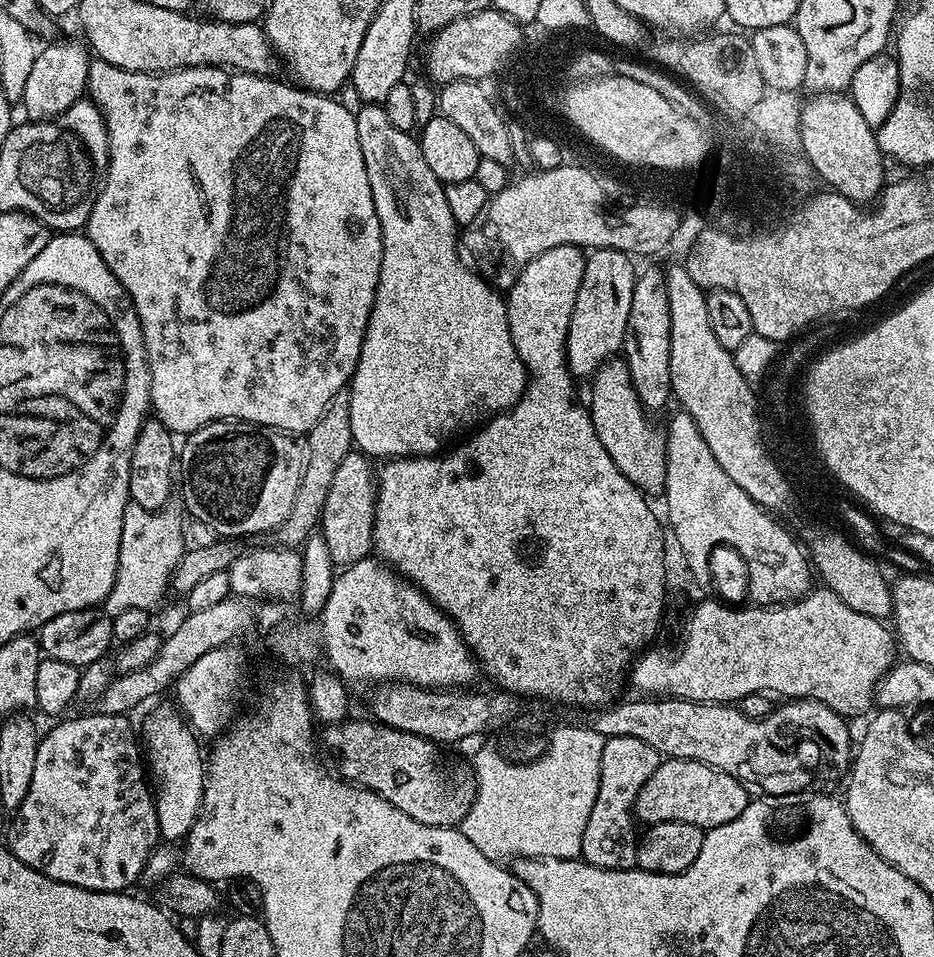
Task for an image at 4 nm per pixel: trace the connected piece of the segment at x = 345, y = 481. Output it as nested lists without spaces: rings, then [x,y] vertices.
[[[353,450],[342,458],[338,471],[330,481],[330,494],[326,494],[326,506],[320,515],[319,535],[326,538],[330,558],[337,566],[356,564],[369,559],[374,545],[374,518],[376,517],[376,478],[373,461],[359,450]]]

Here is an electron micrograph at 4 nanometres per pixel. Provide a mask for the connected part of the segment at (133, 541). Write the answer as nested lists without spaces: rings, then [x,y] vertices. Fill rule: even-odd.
[[[132,501],[123,511],[119,566],[114,586],[102,605],[108,615],[113,617],[128,609],[155,609],[154,606],[169,591],[173,571],[186,551],[186,543],[179,516],[168,511],[150,512]]]

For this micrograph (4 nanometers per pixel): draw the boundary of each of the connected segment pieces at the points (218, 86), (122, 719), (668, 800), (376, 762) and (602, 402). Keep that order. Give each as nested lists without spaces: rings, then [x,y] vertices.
[[[96,58],[88,66],[87,95],[93,104],[104,115],[104,125],[108,131],[108,172],[104,176],[104,185],[100,188],[98,198],[94,202],[94,210],[90,210],[90,218],[86,225],[88,241],[95,246],[98,254],[110,266],[114,278],[122,282],[128,292],[132,305],[140,319],[140,329],[144,335],[144,349],[148,359],[148,374],[152,387],[151,411],[155,419],[160,420],[174,434],[197,432],[202,426],[213,424],[215,420],[243,420],[246,424],[259,424],[261,428],[274,428],[277,432],[289,434],[306,434],[324,416],[334,397],[349,387],[354,370],[358,366],[358,358],[362,350],[364,335],[368,329],[368,319],[372,313],[372,303],[376,297],[376,288],[380,284],[380,267],[382,266],[382,226],[378,222],[378,214],[374,210],[374,198],[370,190],[370,178],[366,178],[366,162],[362,162],[362,146],[358,143],[358,126],[356,113],[346,110],[339,99],[323,92],[310,92],[307,88],[295,83],[283,84],[277,78],[255,76],[249,72],[238,72],[227,68],[207,68],[205,64],[197,68],[179,68],[173,72],[139,72],[138,70],[122,70],[118,66],[110,66],[110,62]]]
[[[96,710],[93,716],[76,716],[73,720],[61,719],[59,722],[61,724],[56,724],[47,733],[46,731],[40,737],[40,745],[38,746],[38,758],[34,762],[34,774],[30,777],[30,790],[26,790],[26,798],[22,798],[22,806],[15,809],[14,815],[16,816],[12,820],[12,837],[6,840],[8,848],[13,852],[13,854],[18,857],[22,862],[26,862],[26,866],[30,866],[34,870],[38,870],[42,874],[46,874],[50,879],[57,880],[58,882],[66,882],[67,884],[73,884],[74,886],[82,886],[86,890],[98,890],[99,892],[123,892],[125,890],[131,889],[131,884],[135,880],[139,881],[144,874],[144,867],[148,861],[148,856],[152,853],[153,848],[157,847],[158,841],[161,839],[160,834],[160,823],[158,822],[158,814],[156,813],[156,798],[153,789],[150,787],[149,777],[146,775],[146,764],[142,759],[142,744],[138,739],[138,732],[132,729],[132,724],[127,715],[122,716],[111,716],[106,714],[103,710]]]
[[[664,758],[661,759],[658,770],[654,770],[654,774],[650,774],[650,778],[646,778],[646,786],[642,786],[636,799],[634,816],[644,826],[658,822],[690,822],[705,830],[717,828],[726,822],[734,822],[734,818],[738,818],[738,814],[742,814],[742,810],[746,810],[746,806],[750,803],[748,792],[749,789],[730,774],[719,772],[716,768],[706,766],[702,762]]]
[[[349,718],[339,724],[329,724],[323,729],[322,744],[328,747],[330,755],[336,759],[339,775],[343,779],[371,792],[378,793],[386,802],[390,802],[402,814],[422,822],[426,826],[454,828],[466,818],[470,806],[474,806],[476,797],[476,773],[464,764],[452,764],[448,769],[440,765],[437,745],[424,736],[415,736],[402,730],[388,728],[375,719],[355,720]]]
[[[611,359],[591,377],[590,384],[590,411],[594,430],[602,441],[602,446],[606,446],[606,454],[614,458],[614,466],[618,466],[618,470],[622,470],[622,474],[626,474],[626,478],[630,478],[630,482],[634,482],[634,486],[641,492],[663,493],[668,470],[668,437],[661,425],[659,428],[648,421],[649,413],[634,390],[628,365],[623,359]]]

